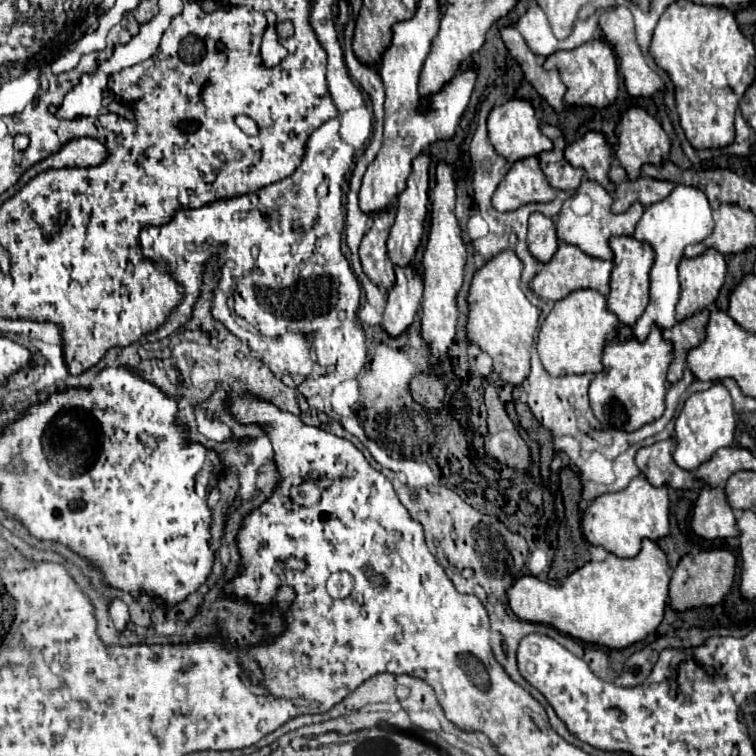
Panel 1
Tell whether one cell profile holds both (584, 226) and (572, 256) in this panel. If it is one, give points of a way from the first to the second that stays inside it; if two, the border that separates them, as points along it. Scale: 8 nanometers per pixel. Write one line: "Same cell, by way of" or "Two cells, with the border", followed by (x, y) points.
Two cells, with the border (560, 242), (576, 245), (579, 249), (583, 250), (583, 253), (591, 257), (613, 260)

